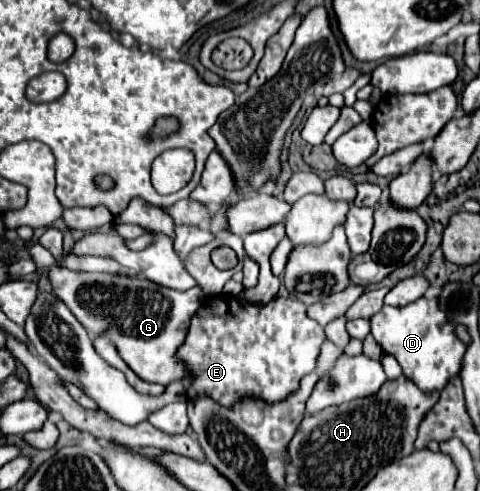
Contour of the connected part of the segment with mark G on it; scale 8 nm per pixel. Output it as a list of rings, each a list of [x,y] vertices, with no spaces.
[[[36,242],[28,248],[36,267],[48,269],[54,292],[78,322],[92,334],[104,334],[114,342],[122,360],[146,382],[170,384],[184,376],[184,366],[176,358],[178,346],[184,342],[190,316],[202,306],[206,294],[202,288],[178,292],[150,282],[138,274],[108,274],[108,272],[72,272],[55,265],[52,254]]]

